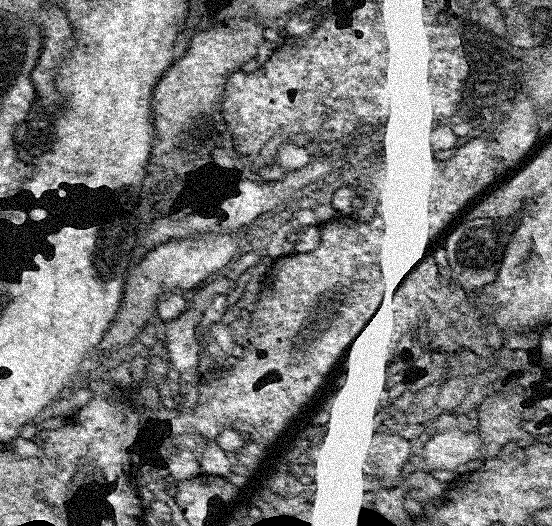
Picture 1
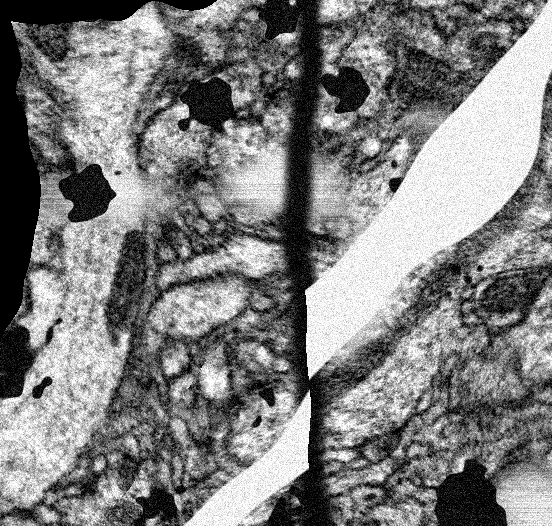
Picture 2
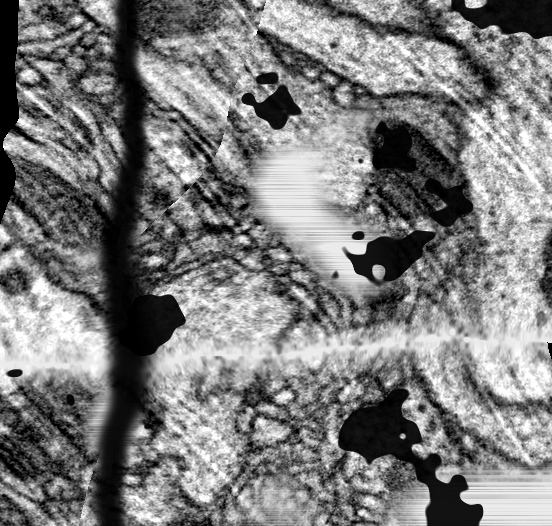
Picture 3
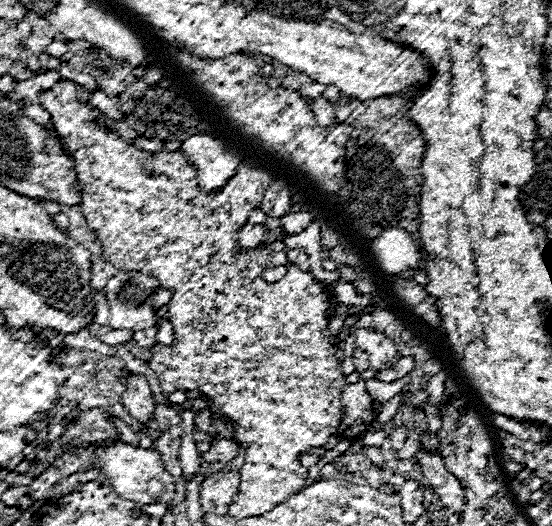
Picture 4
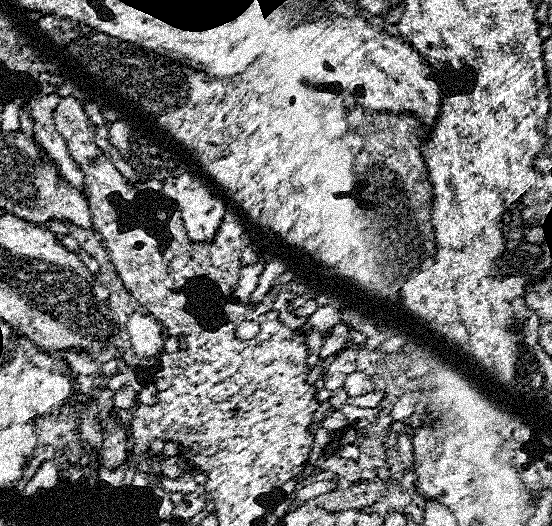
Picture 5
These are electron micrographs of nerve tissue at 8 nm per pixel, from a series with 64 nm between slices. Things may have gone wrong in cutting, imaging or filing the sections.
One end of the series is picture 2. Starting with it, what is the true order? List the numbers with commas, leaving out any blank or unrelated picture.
2, 1, 4, 5, 3

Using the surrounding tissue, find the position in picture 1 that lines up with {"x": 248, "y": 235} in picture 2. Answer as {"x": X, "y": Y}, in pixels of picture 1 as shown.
{"x": 250, "y": 182}

